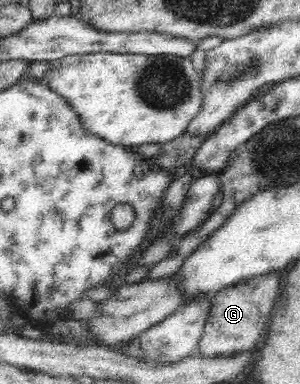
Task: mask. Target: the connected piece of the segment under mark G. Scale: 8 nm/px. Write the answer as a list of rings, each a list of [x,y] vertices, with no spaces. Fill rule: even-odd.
[[[278,271],[263,276],[245,279],[240,283],[222,288],[210,299],[211,308],[205,318],[203,334],[199,340],[195,355],[207,359],[232,357],[256,348],[258,341],[265,335],[265,324],[278,297],[281,286]]]

